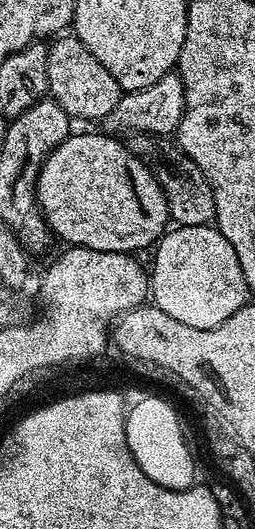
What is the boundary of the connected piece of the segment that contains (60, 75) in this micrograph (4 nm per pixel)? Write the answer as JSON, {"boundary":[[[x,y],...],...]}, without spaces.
{"boundary":[[[62,36],[55,42],[58,43],[49,47],[48,54],[49,97],[58,102],[71,119],[83,118],[86,122],[97,123],[106,118],[108,112],[112,112],[112,108],[116,108],[116,104],[122,99],[124,91],[120,84],[112,80],[108,68],[104,68],[104,64],[100,64],[100,60],[96,60],[96,56],[88,52],[88,48],[84,48],[79,38]]]}

